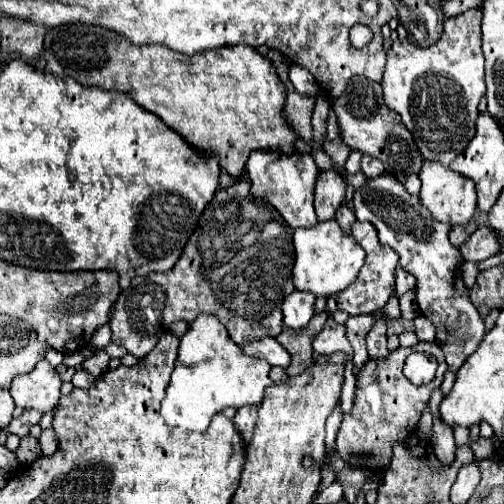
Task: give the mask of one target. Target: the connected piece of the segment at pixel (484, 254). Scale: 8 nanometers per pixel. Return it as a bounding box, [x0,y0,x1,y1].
[459,228,499,262]

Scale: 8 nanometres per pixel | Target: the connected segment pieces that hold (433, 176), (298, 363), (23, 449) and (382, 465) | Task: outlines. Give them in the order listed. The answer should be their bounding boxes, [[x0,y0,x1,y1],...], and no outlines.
[[419,162,477,226],[275,312,327,378],[17,436,41,464],[335,342,447,472]]

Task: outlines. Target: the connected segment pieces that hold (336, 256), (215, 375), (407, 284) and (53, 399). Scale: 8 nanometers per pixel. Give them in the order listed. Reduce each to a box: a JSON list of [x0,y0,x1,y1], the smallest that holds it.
[[293,220,365,298],[161,314,273,432],[395,266,415,296],[11,360,61,414]]

